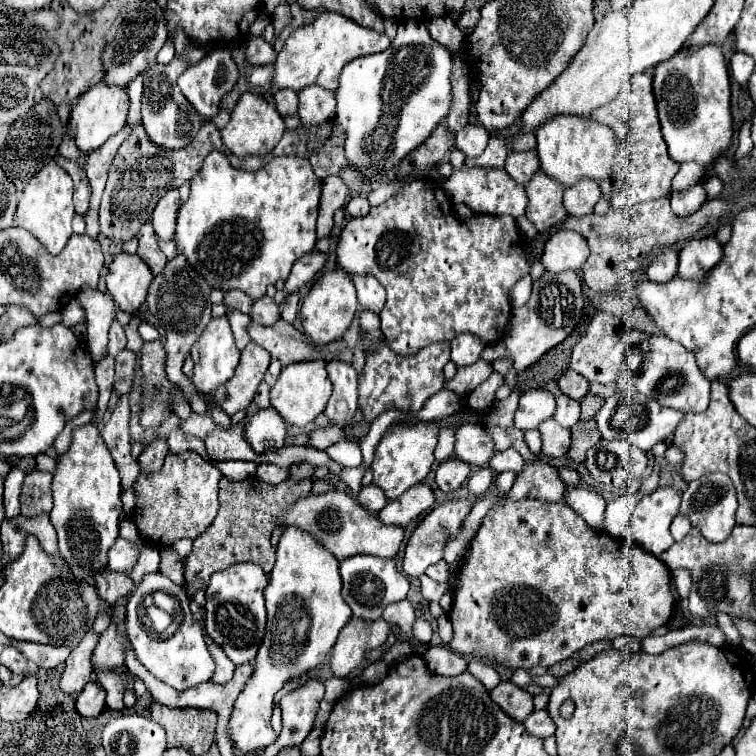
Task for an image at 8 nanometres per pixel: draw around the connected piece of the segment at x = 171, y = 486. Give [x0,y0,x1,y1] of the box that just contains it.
[133,450,223,546]

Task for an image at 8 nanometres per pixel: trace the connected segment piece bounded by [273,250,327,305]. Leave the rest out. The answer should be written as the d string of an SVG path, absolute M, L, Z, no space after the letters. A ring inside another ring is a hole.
M313 250L313 252L305 254L305 256L301 256L301 258L295 262L295 266L293 266L289 278L285 280L285 290L275 294L273 298L275 303L280 305L281 302L283 302L283 298L285 298L285 294L291 294L291 292L295 292L299 286L307 284L307 282L325 266L325 262L327 262L327 254L323 254L323 252L319 252L319 250Z

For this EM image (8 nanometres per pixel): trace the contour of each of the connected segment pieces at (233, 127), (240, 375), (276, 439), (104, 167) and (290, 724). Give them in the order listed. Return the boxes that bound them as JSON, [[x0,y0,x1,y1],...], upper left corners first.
[[221,94,285,156],[211,342,271,416],[245,408,285,454],[85,128,133,236],[279,678,325,746]]

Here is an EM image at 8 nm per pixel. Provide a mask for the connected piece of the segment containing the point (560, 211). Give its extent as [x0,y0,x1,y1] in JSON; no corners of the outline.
[525,170,567,232]

